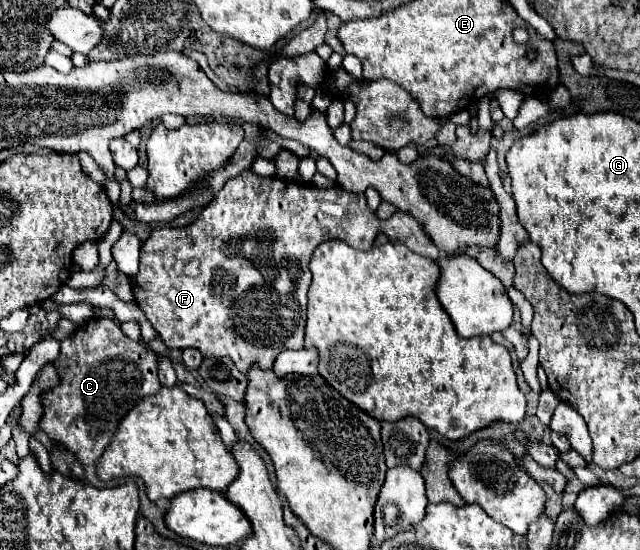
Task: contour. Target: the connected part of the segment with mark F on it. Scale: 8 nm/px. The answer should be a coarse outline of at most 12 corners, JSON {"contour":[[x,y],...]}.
{"contour":[[244,171],[130,277],[168,349],[242,373],[304,347],[314,249],[378,233],[364,193]]}

